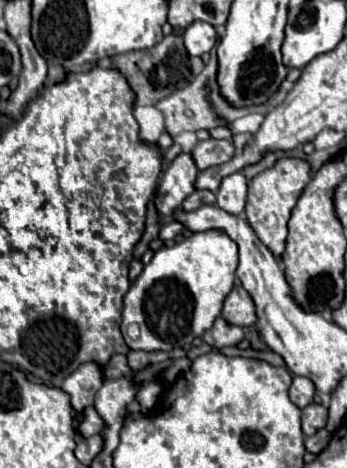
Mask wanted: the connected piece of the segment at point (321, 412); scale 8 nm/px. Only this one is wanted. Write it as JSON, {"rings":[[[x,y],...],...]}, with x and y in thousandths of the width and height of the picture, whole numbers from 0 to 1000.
{"rings":[[[888,863],[870,876],[870,923],[876,932],[899,932],[905,923],[939,915],[945,902],[945,872],[928,863]]]}

